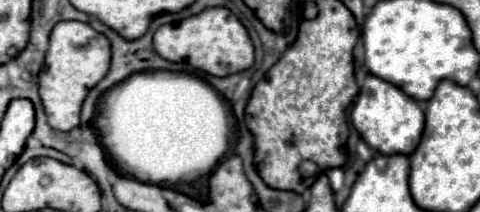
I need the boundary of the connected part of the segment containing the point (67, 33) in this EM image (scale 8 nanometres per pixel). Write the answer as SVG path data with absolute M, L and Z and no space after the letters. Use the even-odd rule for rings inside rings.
M61 21L53 27L47 57L43 61L43 69L39 71L39 97L53 129L69 131L79 125L81 103L85 101L89 89L109 71L109 57L111 47L107 37L91 29L87 23Z

